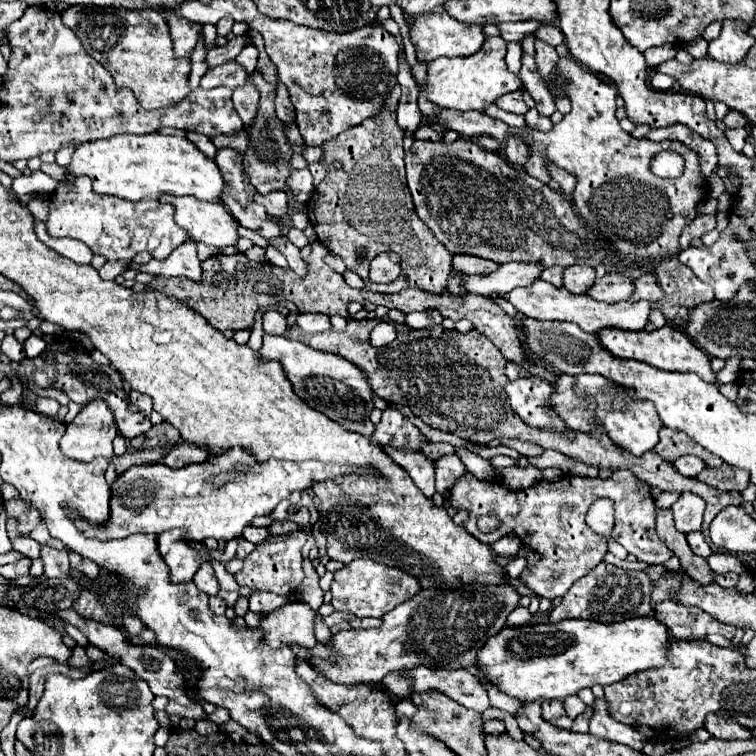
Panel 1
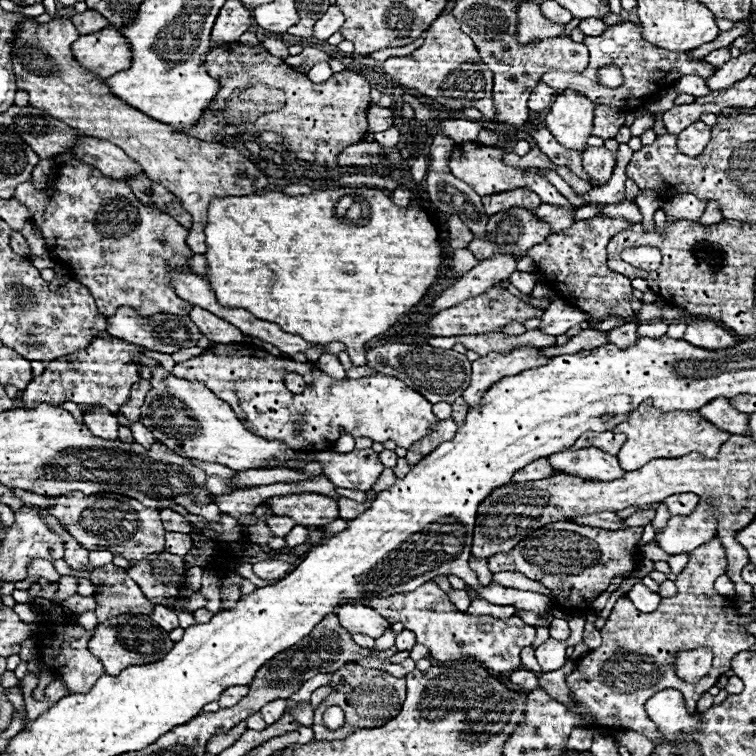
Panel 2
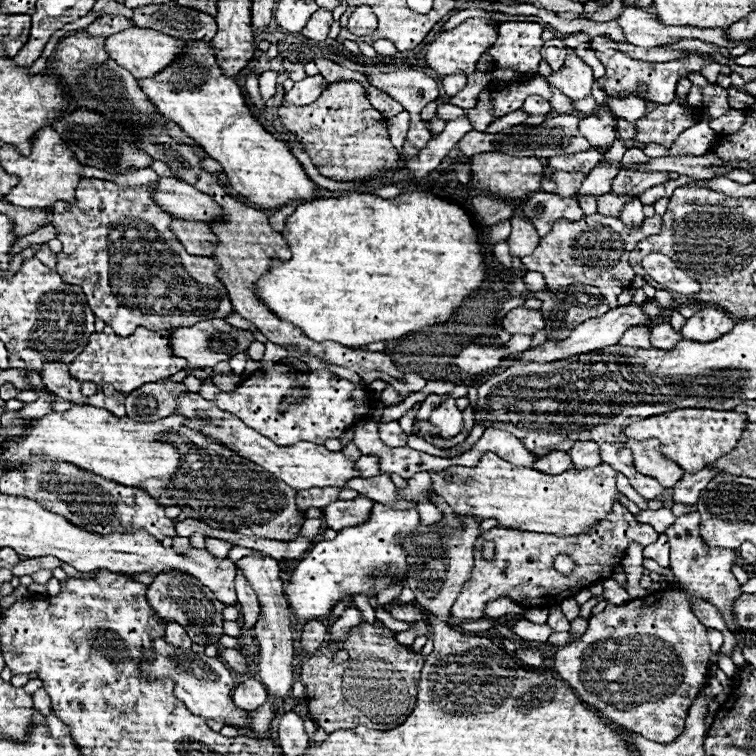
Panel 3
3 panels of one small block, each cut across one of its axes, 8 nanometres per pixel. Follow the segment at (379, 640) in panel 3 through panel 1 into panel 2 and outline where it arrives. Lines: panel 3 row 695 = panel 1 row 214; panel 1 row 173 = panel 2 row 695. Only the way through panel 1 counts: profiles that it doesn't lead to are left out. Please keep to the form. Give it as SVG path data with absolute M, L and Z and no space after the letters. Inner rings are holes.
M348 664L342 670L336 670L332 674L330 686L334 686L336 692L328 694L322 700L322 704L316 708L316 716L314 716L314 724L312 724L316 740L328 740L328 742L344 740L346 736L350 736L352 732L356 732L360 728L382 726L388 720L392 720L394 716L398 716L398 712L402 708L402 702L406 698L406 680L404 678L394 678L388 672L382 672L382 670L348 670ZM330 706L340 706L346 714L346 724L336 732L330 732L322 722L322 714Z

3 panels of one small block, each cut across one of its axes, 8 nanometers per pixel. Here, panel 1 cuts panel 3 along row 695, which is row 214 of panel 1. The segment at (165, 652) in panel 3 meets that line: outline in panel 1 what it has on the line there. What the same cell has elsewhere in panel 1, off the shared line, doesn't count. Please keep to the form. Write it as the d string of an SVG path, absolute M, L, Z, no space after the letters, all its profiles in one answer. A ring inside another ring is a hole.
M164 196L162 202L176 208L178 226L188 232L190 240L212 244L216 248L230 246L238 240L238 222L222 204L204 204L194 196Z

